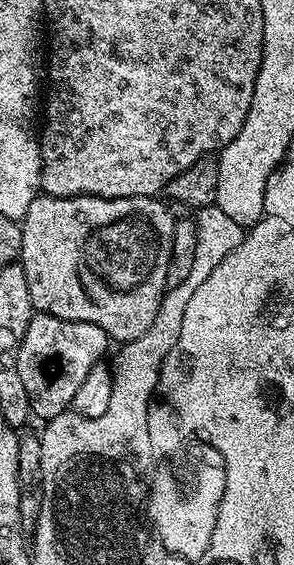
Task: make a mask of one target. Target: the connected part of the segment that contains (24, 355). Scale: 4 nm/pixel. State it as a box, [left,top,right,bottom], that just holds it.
[17,312,109,422]

